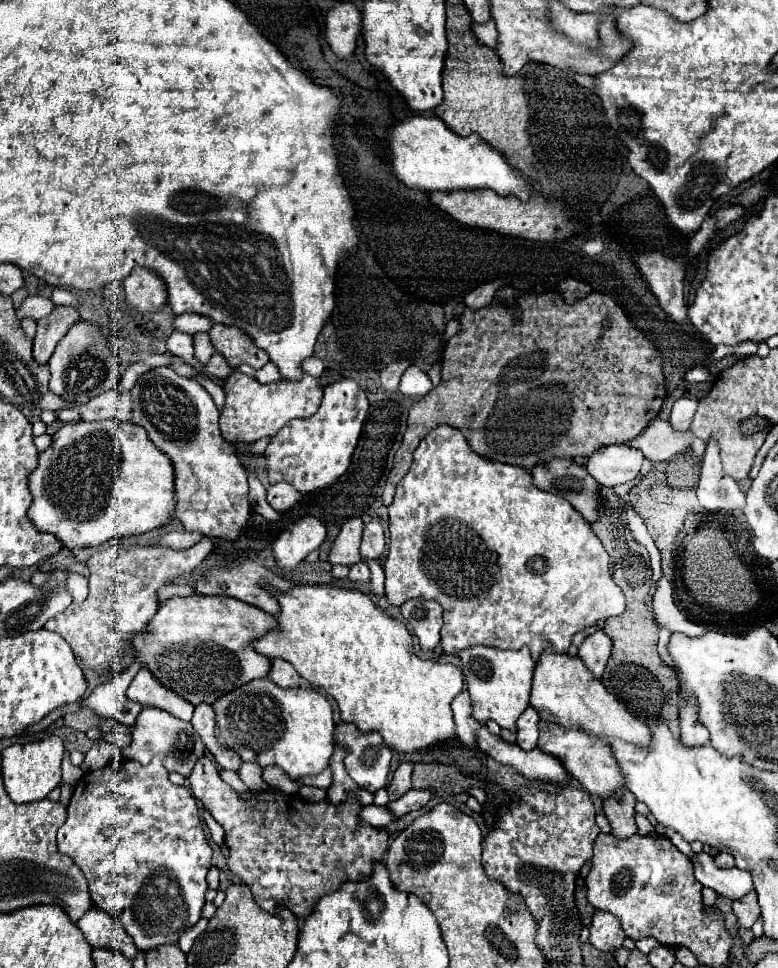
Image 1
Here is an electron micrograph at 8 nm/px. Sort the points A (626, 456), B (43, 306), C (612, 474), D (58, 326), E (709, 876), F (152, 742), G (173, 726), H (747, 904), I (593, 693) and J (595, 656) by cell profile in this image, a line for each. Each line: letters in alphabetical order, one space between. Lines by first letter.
A C
B
D
E
F G
H
I
J

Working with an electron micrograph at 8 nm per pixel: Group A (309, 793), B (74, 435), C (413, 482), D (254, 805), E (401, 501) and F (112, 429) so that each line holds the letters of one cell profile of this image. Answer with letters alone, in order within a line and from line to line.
A
B F
C E
D

